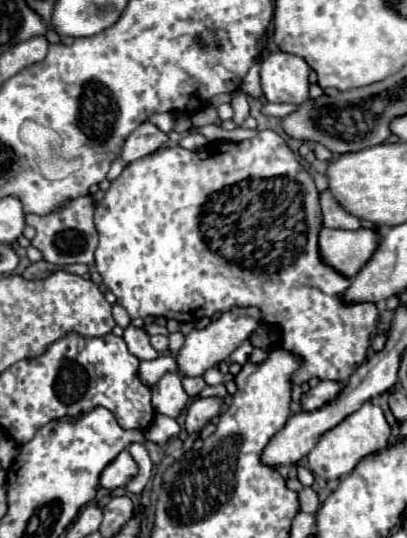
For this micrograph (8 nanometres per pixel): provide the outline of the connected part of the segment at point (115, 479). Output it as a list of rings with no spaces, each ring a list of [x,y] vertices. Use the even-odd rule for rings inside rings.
[[[122,451],[104,471],[100,477],[100,485],[106,489],[116,489],[116,487],[126,487],[126,483],[138,473],[138,465],[132,459],[128,451]]]

